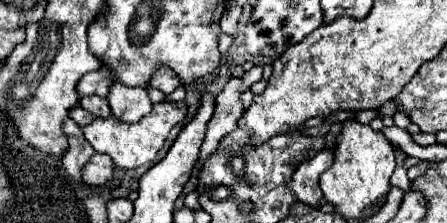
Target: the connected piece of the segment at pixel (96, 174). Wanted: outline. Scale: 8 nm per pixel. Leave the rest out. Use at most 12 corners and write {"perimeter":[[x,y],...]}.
{"perimeter":[[94,154],[84,166],[88,186],[104,186],[114,176],[112,160]]}

